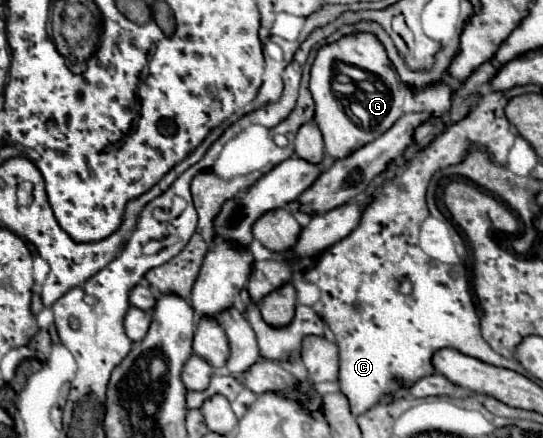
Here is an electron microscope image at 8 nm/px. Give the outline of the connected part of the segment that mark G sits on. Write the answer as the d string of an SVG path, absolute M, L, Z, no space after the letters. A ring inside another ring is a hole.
M353 32L319 48L311 66L315 122L325 140L325 154L343 158L389 130L401 116L405 92L385 46L371 32ZM343 92L351 98L343 98Z

